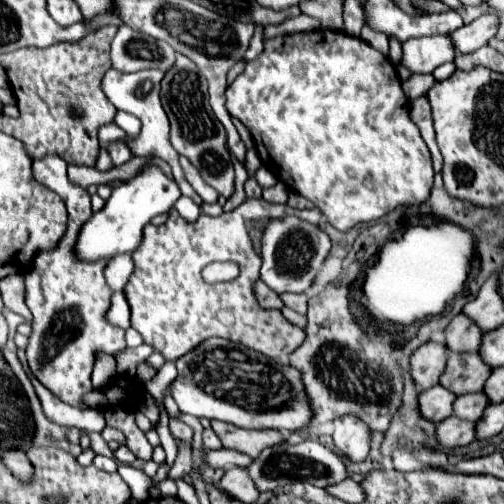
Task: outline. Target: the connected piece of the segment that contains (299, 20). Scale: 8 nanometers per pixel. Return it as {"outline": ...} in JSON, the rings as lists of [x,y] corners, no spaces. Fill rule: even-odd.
{"outline":[[[307,14],[295,16],[291,20],[285,20],[283,24],[275,24],[275,26],[267,26],[265,28],[265,40],[273,38],[277,34],[293,34],[293,32],[309,32],[309,30],[317,30],[321,24],[319,20],[309,18]]]}

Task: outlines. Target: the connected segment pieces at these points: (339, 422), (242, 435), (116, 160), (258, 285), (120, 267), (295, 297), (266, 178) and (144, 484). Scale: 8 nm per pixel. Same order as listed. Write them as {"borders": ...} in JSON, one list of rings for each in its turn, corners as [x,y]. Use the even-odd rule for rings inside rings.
{"borders":[[[[345,414],[345,416],[335,418],[333,426],[335,426],[333,440],[335,440],[337,448],[351,462],[363,462],[369,454],[369,442],[371,442],[369,426],[353,414]]],[[[213,420],[211,426],[225,448],[243,452],[251,458],[255,458],[267,446],[279,446],[287,442],[287,438],[275,430],[243,430],[235,428],[233,424],[221,424],[217,420]]],[[[123,140],[109,142],[107,150],[109,150],[111,160],[113,160],[113,164],[115,164],[115,166],[121,166],[121,164],[125,164],[125,162],[131,158],[131,152],[127,152],[127,146],[125,146],[125,142],[123,142]]],[[[255,280],[255,284],[253,284],[253,294],[255,294],[259,306],[265,308],[265,310],[267,310],[267,308],[271,308],[271,310],[281,310],[281,308],[283,308],[283,302],[281,302],[279,294],[275,294],[271,288],[267,288],[261,280]]],[[[131,254],[115,256],[115,258],[111,258],[111,264],[107,264],[107,268],[105,268],[107,284],[117,292],[119,288],[125,288],[131,272],[133,272],[133,258],[131,258]]],[[[283,294],[281,298],[287,308],[305,316],[305,312],[307,312],[307,296],[305,294]]],[[[265,166],[259,168],[254,177],[262,188],[269,188],[278,182],[277,176],[271,170],[267,170]]],[[[119,464],[119,476],[127,482],[127,486],[131,488],[131,498],[143,502],[149,498],[149,488],[151,488],[151,480],[137,468]]]]}

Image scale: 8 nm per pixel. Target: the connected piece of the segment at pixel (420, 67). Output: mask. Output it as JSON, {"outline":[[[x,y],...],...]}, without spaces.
{"outline":[[[451,36],[411,38],[403,44],[403,66],[415,74],[431,74],[437,66],[453,62],[455,46]]]}

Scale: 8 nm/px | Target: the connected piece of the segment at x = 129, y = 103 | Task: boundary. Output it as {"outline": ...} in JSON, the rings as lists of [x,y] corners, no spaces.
{"outline":[[[109,68],[105,74],[103,74],[103,82],[101,82],[101,88],[105,92],[105,96],[111,100],[111,104],[117,108],[117,110],[123,110],[123,112],[129,112],[133,116],[137,116],[141,122],[143,122],[143,128],[141,132],[131,140],[131,146],[129,150],[135,154],[135,156],[145,156],[145,154],[155,154],[157,158],[165,160],[171,170],[173,170],[173,178],[175,182],[179,184],[183,196],[189,196],[191,200],[195,200],[195,190],[191,188],[191,184],[185,180],[183,176],[183,170],[181,170],[181,164],[179,164],[179,154],[171,148],[167,136],[169,136],[169,120],[165,116],[165,110],[161,106],[161,100],[159,100],[159,82],[163,78],[165,72],[161,70],[139,70],[139,72],[133,72],[133,74],[123,74],[123,72],[117,72],[113,68]]]}

